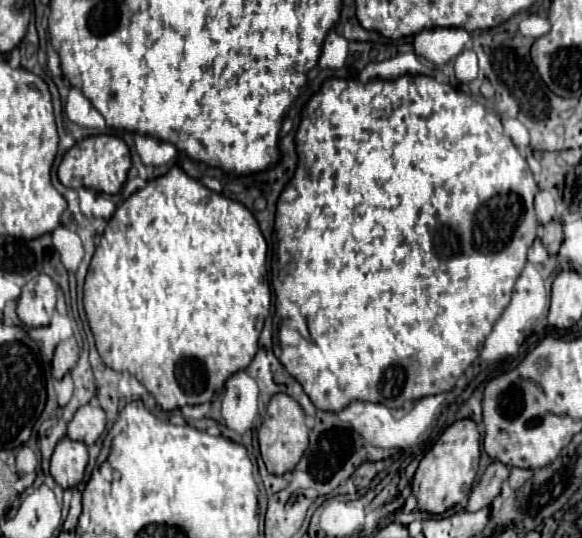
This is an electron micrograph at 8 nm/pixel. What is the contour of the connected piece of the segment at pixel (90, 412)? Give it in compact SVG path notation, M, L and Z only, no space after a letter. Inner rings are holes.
M82 405L68 423L68 437L92 445L106 427L106 413L100 407Z

